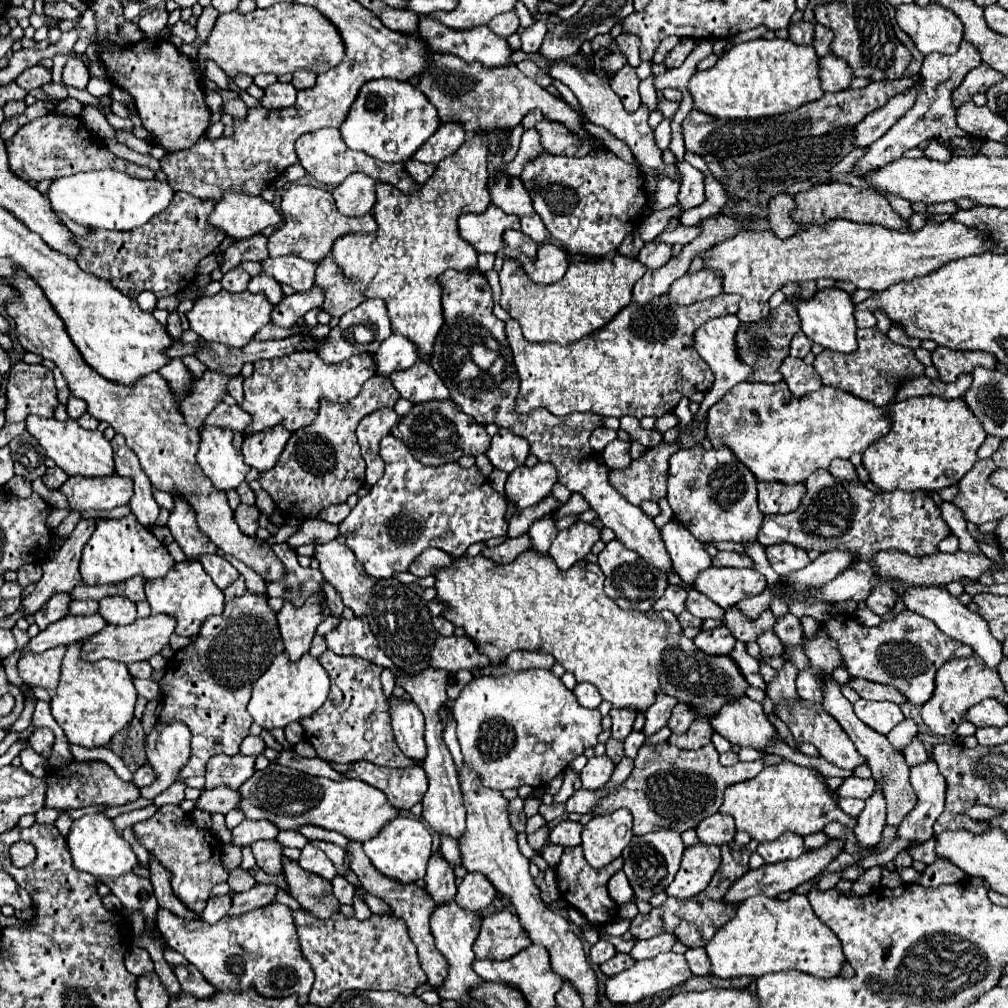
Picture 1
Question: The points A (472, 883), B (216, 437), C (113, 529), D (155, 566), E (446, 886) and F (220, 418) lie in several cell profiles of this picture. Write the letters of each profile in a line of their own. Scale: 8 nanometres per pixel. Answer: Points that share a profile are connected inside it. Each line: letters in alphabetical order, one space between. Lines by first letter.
A
B
C D
E
F

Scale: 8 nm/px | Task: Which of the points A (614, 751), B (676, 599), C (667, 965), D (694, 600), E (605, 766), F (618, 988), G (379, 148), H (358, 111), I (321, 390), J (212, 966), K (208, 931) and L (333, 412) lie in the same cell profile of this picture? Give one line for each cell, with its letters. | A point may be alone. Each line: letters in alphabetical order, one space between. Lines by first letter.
A
B
C F
D
E
G H
I
J K
L

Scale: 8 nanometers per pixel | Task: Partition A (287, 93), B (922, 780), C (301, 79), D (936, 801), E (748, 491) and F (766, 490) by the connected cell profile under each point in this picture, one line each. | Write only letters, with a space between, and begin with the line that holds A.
A
B D
C
E
F

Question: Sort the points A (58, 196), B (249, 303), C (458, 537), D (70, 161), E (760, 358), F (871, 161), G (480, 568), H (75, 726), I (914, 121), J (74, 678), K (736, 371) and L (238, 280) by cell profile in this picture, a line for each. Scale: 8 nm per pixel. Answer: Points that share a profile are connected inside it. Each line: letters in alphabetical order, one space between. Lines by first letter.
A
B
C
D
E
F I
G
H J
K
L

